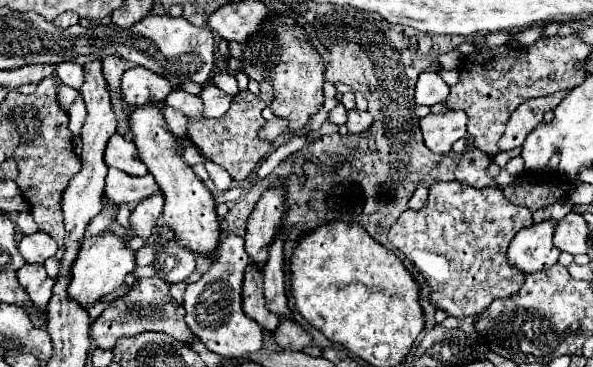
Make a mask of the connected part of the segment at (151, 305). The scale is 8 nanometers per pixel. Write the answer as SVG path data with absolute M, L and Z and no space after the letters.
M143 278L143 280L139 280L137 286L133 286L131 292L127 292L125 296L119 296L117 300L113 300L111 306L97 318L97 322L93 322L91 338L93 338L95 346L109 348L109 350L115 346L115 342L121 336L135 336L135 334L145 332L145 330L167 332L173 338L187 342L193 334L189 332L183 316L185 316L183 306L179 306L171 298L169 286L161 278Z

